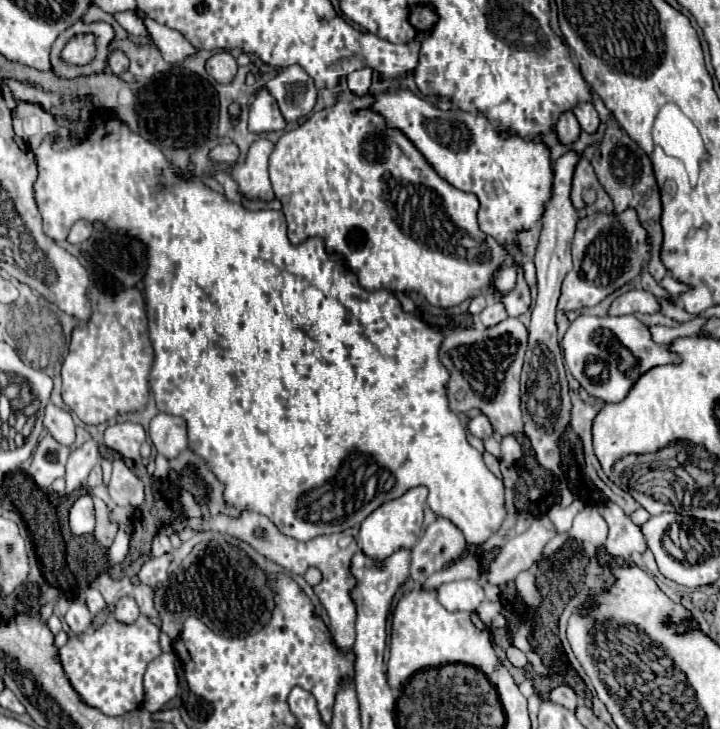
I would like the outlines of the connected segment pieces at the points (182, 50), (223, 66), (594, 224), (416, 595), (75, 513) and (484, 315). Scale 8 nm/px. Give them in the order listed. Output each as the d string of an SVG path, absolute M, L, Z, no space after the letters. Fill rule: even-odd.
M144 16L144 24L150 32L152 42L158 46L158 50L162 52L166 62L178 64L178 62L184 62L186 58L190 58L198 52L194 46L190 46L190 42L186 42L186 38L180 32L166 28L166 26L150 20L148 16Z
M218 52L218 54L208 58L206 70L216 82L230 84L234 80L234 76L236 76L238 64L236 64L236 58L230 52Z
M626 208L622 214L590 212L586 218L578 220L572 240L572 258L574 266L562 282L562 296L558 300L558 308L564 312L596 306L618 288L638 278L646 262L650 262L648 232L638 222L634 208Z
M416 588L408 592L396 606L392 618L392 644L390 644L390 660L388 660L388 684L396 692L400 684L410 678L414 672L430 666L442 666L450 662L462 662L476 666L488 678L494 672L494 664L498 662L488 628L472 620L468 612L448 612L438 600L436 592L426 592Z
M82 494L70 508L70 530L78 536L82 534L92 534L94 532L94 506L92 506L92 496Z
M488 302L488 306L480 312L480 320L482 320L482 324L486 328L496 326L504 318L508 318L508 314L506 314L506 310L504 310L504 306L500 302Z

